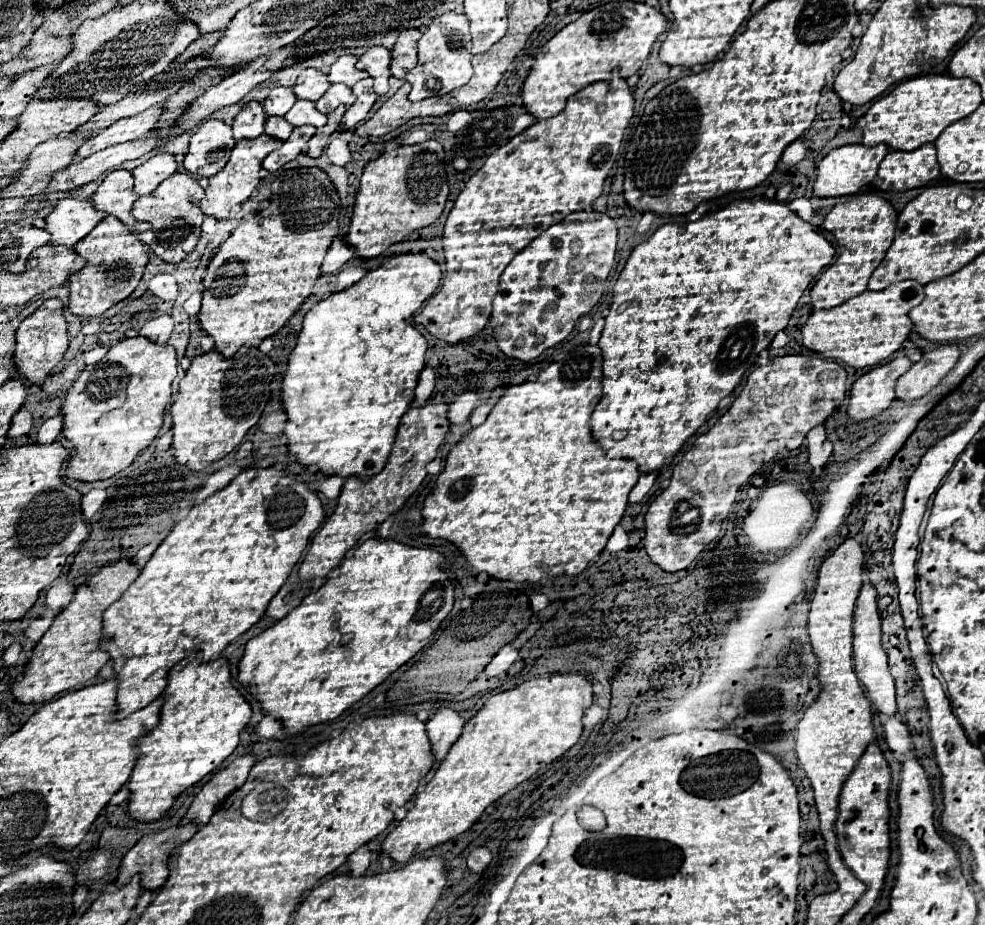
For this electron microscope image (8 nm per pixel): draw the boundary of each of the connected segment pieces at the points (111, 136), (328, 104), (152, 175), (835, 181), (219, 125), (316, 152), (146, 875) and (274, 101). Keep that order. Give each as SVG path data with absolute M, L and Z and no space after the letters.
M154 105L154 107L134 115L134 117L126 117L126 119L116 121L114 125L104 129L100 135L96 135L90 141L86 141L80 147L80 151L76 153L76 159L84 159L84 157L88 157L88 155L92 155L96 151L102 151L106 147L132 141L132 139L156 129L156 123L160 121L162 109L164 109L164 105Z
M330 85L330 89L316 103L316 109L320 113L330 113L338 105L352 105L354 101L356 101L356 97L350 91L350 87L346 87L346 85Z
M158 153L150 157L146 163L132 171L134 175L134 191L138 195L152 193L164 179L168 179L176 171L176 159L170 153Z
M844 145L838 149L832 149L818 165L818 177L814 181L814 195L818 197L842 197L842 195L854 195L862 187L870 185L870 181L876 175L876 169L880 161L886 157L888 147L886 145L876 145L876 147L866 147L866 145Z
M208 119L190 137L190 149L182 165L192 175L212 177L228 163L234 145L236 141L232 137L232 129L226 123Z
M316 133L316 135L308 141L308 155L310 155L310 157L320 157L322 151L324 151L324 147L326 147L326 143L328 143L328 135Z
M186 823L186 825L178 825L178 827L172 827L172 829L166 829L166 831L160 831L160 833L154 833L150 835L148 839L140 839L122 859L120 863L120 869L118 869L118 877L116 877L116 885L126 885L130 883L132 875L138 873L140 875L140 885L142 889L146 891L158 891L164 883L166 883L166 877L168 877L168 867L166 867L166 861L168 857L172 855L172 851L182 845L186 839L192 839L192 835L200 829L200 825L196 823Z
M274 87L272 93L268 95L268 99L264 101L264 111L268 117L270 115L284 117L294 103L296 103L296 95L294 95L292 87Z

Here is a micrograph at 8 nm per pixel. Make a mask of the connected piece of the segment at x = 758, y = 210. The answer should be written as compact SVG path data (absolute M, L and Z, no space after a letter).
M764 199L736 201L736 203L728 205L726 209L716 211L712 215L704 215L702 219L698 219L694 223L686 223L686 225L666 223L666 225L662 225L648 241L640 243L632 251L632 255L628 257L628 261L626 261L626 265L614 285L610 313L606 317L606 327L604 327L600 343L598 343L598 347L602 349L604 379L602 379L602 399L598 401L598 405L590 417L594 441L613 437L616 441L602 441L606 455L616 457L616 459L634 459L638 463L640 473L654 473L660 467L664 467L666 463L670 463L674 459L674 455L682 449L682 445L710 417L710 413L714 413L718 409L720 399L724 395L730 395L740 385L742 377L756 365L758 353L768 349L774 335L788 325L788 319L790 319L798 299L808 289L808 285L816 279L816 275L832 263L834 255L836 255L834 247L820 233L816 233L810 223L802 221L786 205L776 203L776 201L764 201Z

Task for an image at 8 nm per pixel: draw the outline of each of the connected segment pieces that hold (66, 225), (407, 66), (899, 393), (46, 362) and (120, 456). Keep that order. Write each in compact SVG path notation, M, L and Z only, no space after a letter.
M74 197L60 199L54 211L46 217L46 231L52 235L50 245L74 247L84 239L106 215L96 211L90 201L80 201Z
M406 29L400 33L392 53L392 63L390 63L390 73L396 79L404 79L404 75L414 69L416 65L416 43L422 37L420 29Z
M940 345L922 355L918 363L910 367L906 375L902 375L896 383L896 399L914 401L924 397L950 369L956 365L960 357L958 345Z
M60 299L44 301L30 317L26 317L16 331L14 365L34 385L42 385L50 371L58 365L68 349L68 323L64 321L64 309Z
M132 337L122 339L110 347L102 361L94 365L86 365L80 377L72 383L60 403L60 415L64 419L62 435L74 445L74 455L68 461L66 477L76 481L104 481L114 477L116 473L124 471L132 465L132 461L156 439L166 405L170 403L172 395L172 381L176 377L176 351L170 345L158 345L148 341L146 337Z

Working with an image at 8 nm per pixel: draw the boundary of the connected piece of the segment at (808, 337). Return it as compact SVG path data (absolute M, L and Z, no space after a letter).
M902 281L890 285L884 291L864 291L850 301L826 309L814 311L802 327L802 345L826 359L836 359L854 369L876 367L890 355L894 355L912 331L908 311L920 305L924 299L924 287L916 281Z

